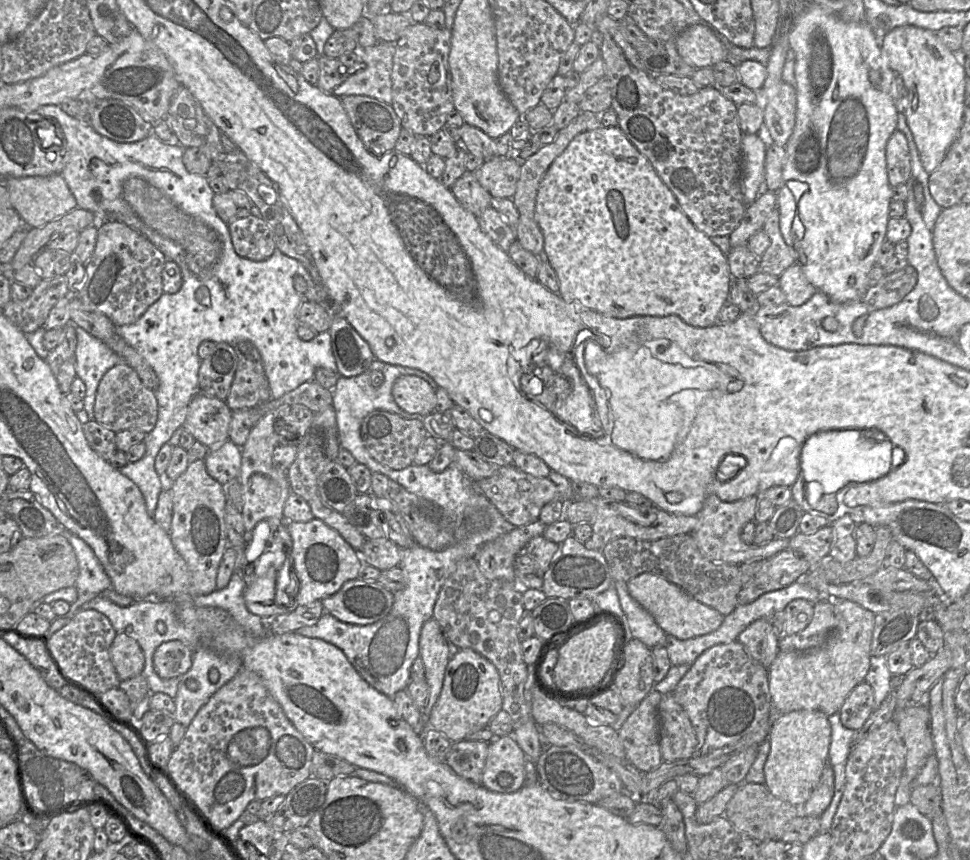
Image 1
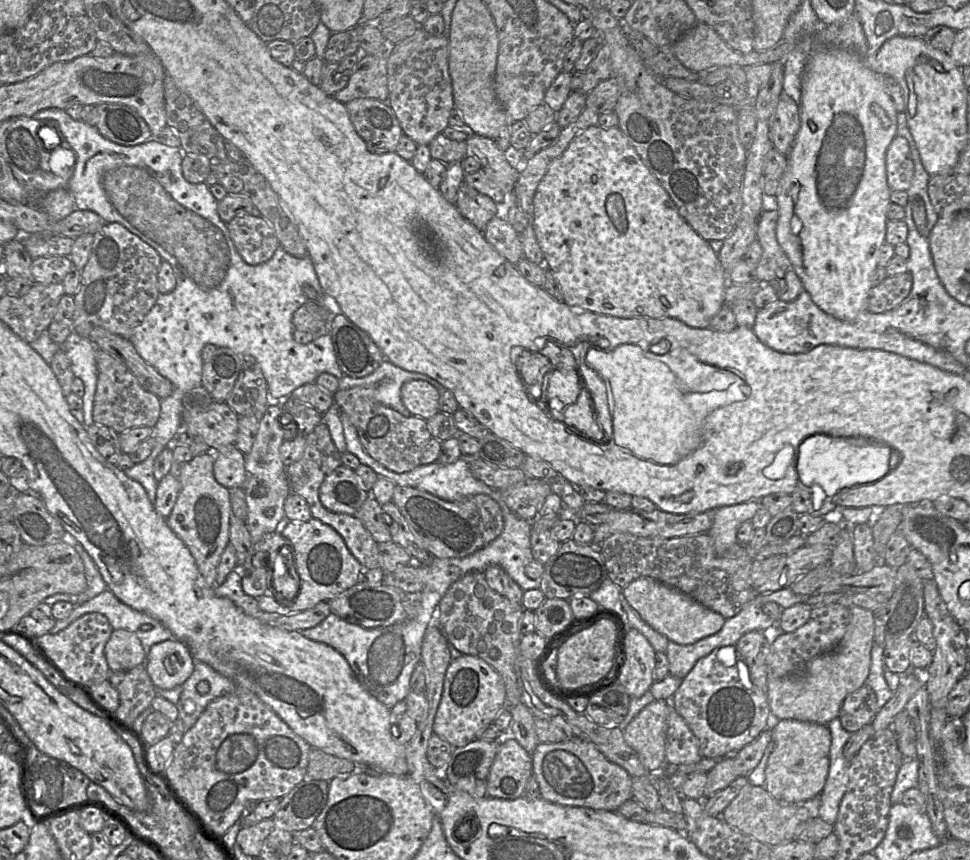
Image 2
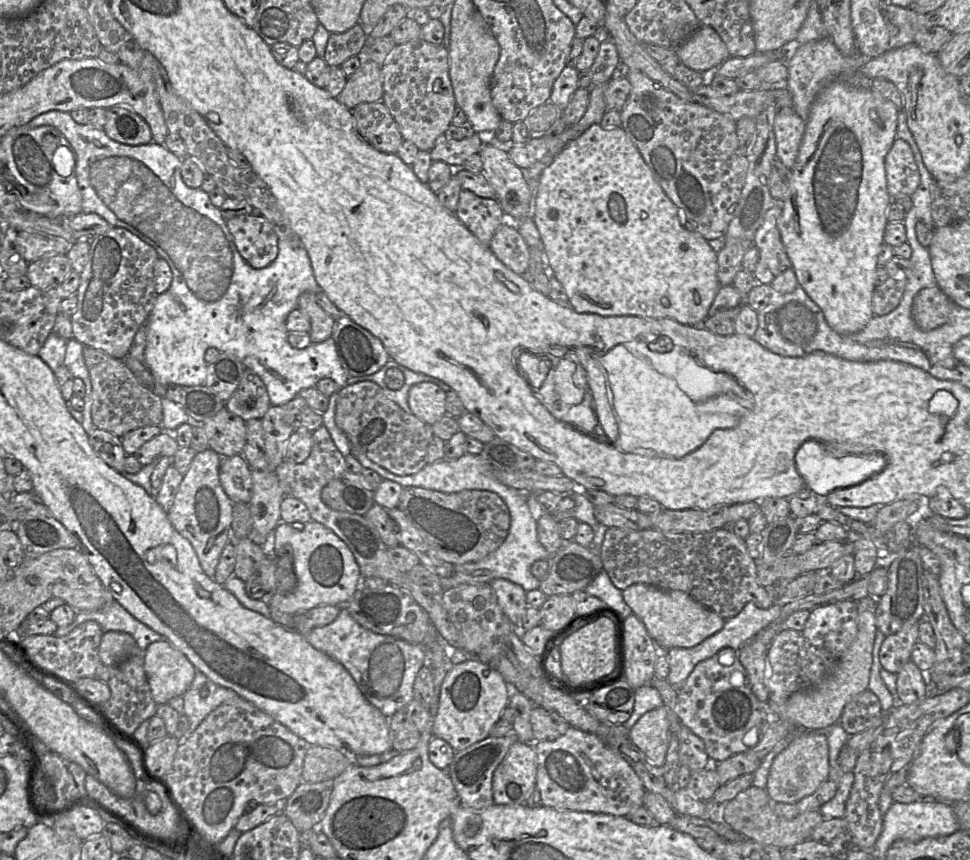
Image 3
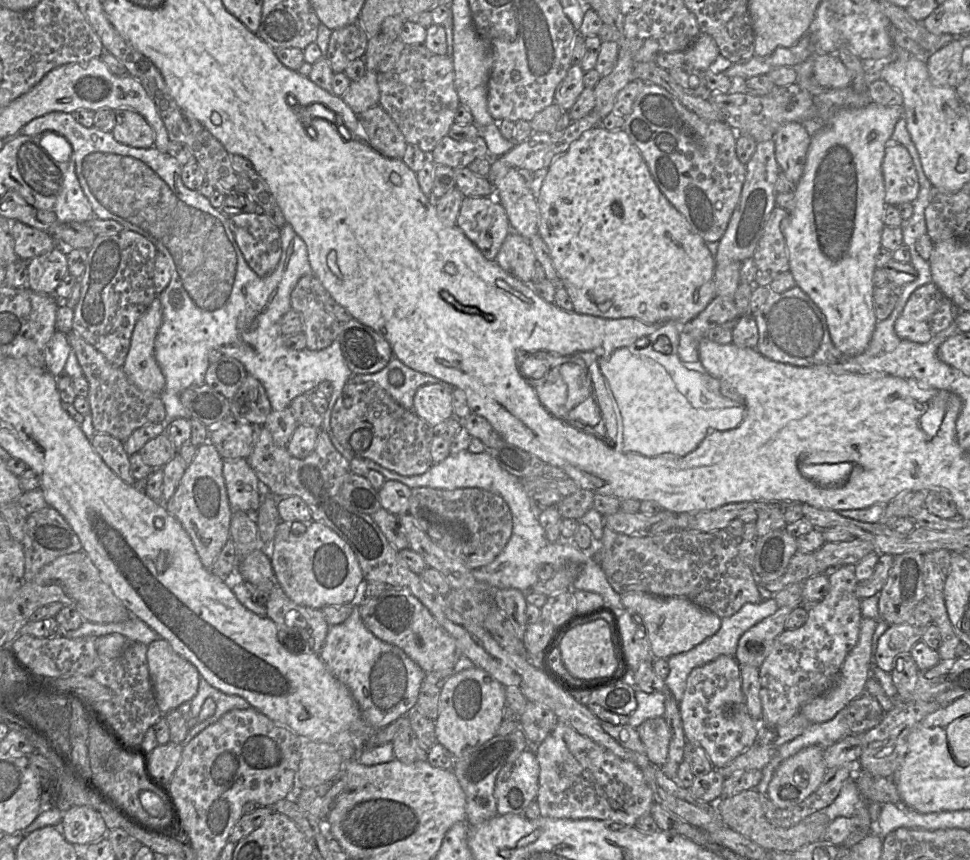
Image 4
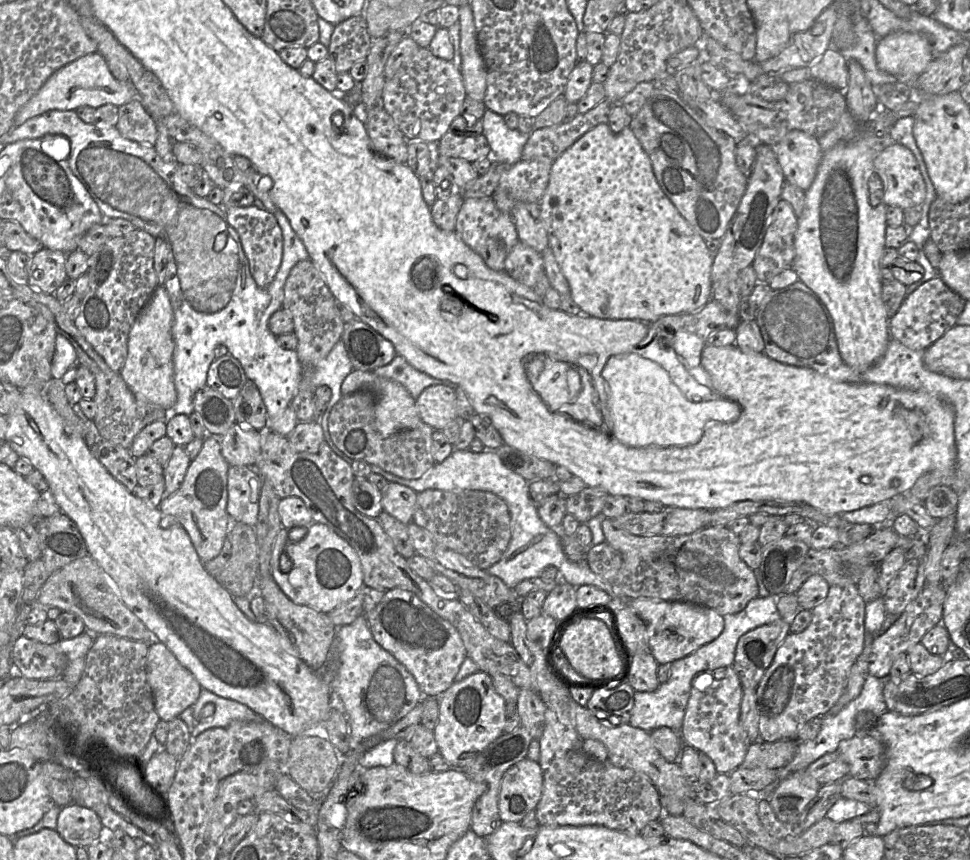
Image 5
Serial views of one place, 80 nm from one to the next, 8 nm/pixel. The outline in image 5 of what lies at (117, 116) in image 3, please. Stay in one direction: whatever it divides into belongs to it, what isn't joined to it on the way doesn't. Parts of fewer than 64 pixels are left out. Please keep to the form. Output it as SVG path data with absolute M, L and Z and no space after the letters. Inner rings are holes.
M139 99L118 108L118 122L115 127L128 140L151 147L156 143L156 123Z

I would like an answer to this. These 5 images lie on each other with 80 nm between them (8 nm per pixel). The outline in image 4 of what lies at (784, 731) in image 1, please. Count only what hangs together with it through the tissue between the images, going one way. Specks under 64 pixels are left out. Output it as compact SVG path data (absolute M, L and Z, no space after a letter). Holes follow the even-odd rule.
M809 746L782 761L769 782L767 798L776 807L788 809L814 793L827 771L824 751Z

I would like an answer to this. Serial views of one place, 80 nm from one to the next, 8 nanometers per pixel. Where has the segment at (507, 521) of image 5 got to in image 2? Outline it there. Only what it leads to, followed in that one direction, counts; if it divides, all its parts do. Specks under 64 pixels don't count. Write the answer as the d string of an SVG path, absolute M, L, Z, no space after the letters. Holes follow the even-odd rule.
M396 485L392 502L419 537L422 547L436 558L466 557L494 541L504 528L499 504L485 494L449 502L423 490Z

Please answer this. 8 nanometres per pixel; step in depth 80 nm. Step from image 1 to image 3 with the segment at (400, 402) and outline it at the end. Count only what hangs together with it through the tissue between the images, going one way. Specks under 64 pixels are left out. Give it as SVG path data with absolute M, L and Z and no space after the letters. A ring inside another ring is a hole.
M430 382L413 385L408 393L408 404L413 415L432 425L446 412L446 392Z

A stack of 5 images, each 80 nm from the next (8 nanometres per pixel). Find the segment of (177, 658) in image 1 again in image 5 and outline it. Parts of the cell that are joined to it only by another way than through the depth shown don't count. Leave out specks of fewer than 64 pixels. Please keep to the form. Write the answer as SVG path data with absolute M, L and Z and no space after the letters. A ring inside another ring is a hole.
M159 641L148 645L146 674L154 699L154 707L160 720L169 722L179 717L186 708L194 705L199 698L201 691L199 682Z

